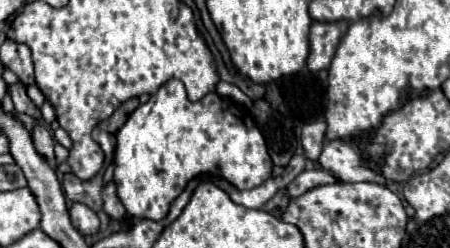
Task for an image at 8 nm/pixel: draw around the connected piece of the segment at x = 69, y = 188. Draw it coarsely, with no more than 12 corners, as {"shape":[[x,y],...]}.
{"shape":[[103,172],[91,180],[65,174],[63,188],[71,202],[99,212]]}

